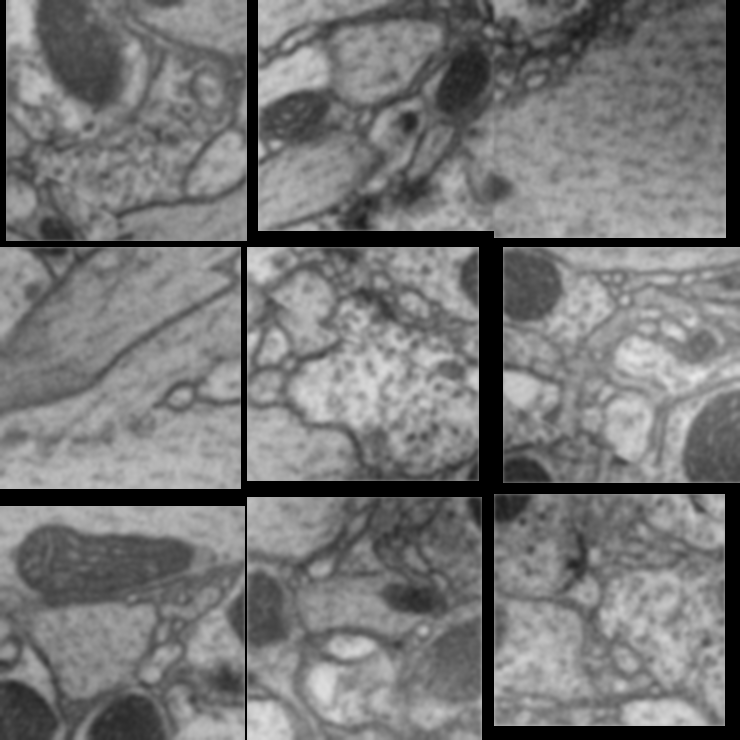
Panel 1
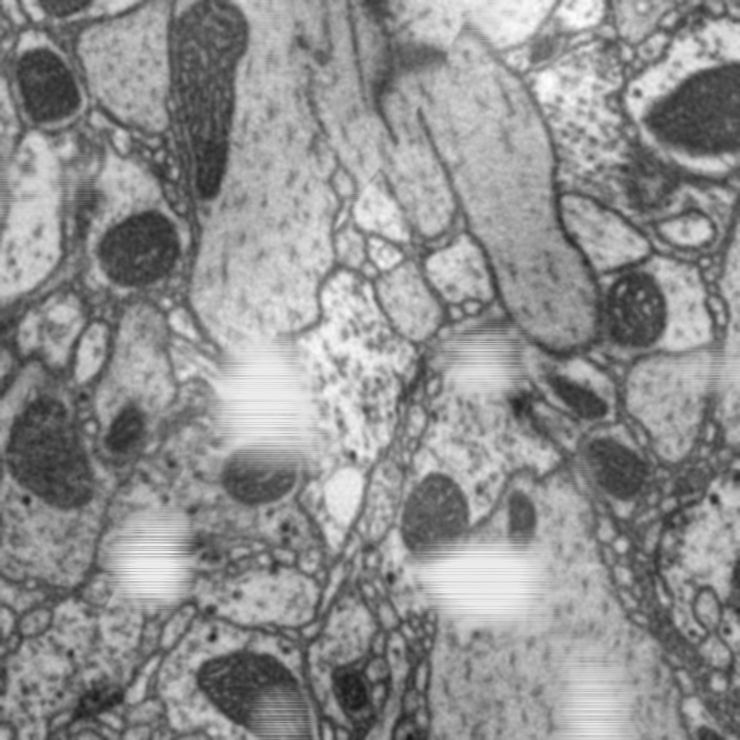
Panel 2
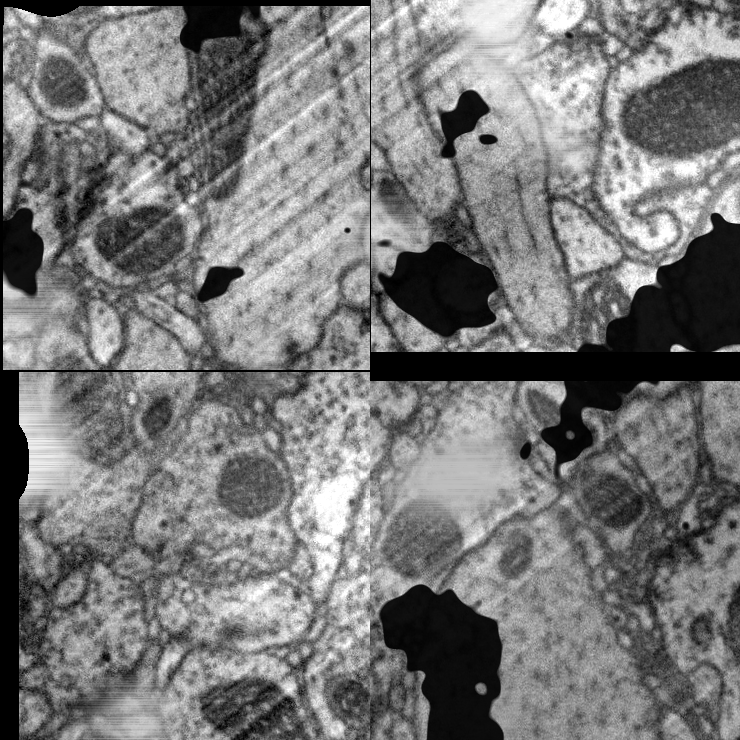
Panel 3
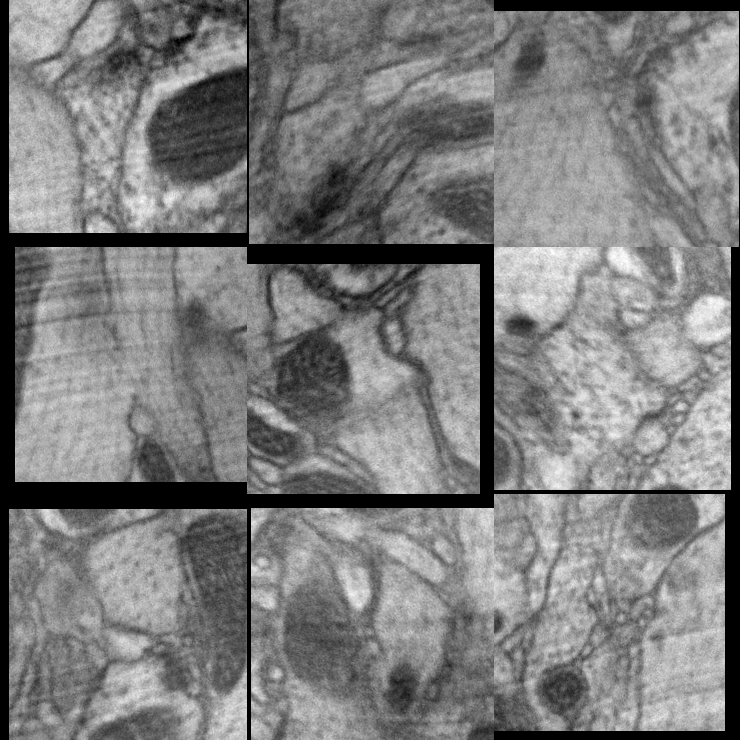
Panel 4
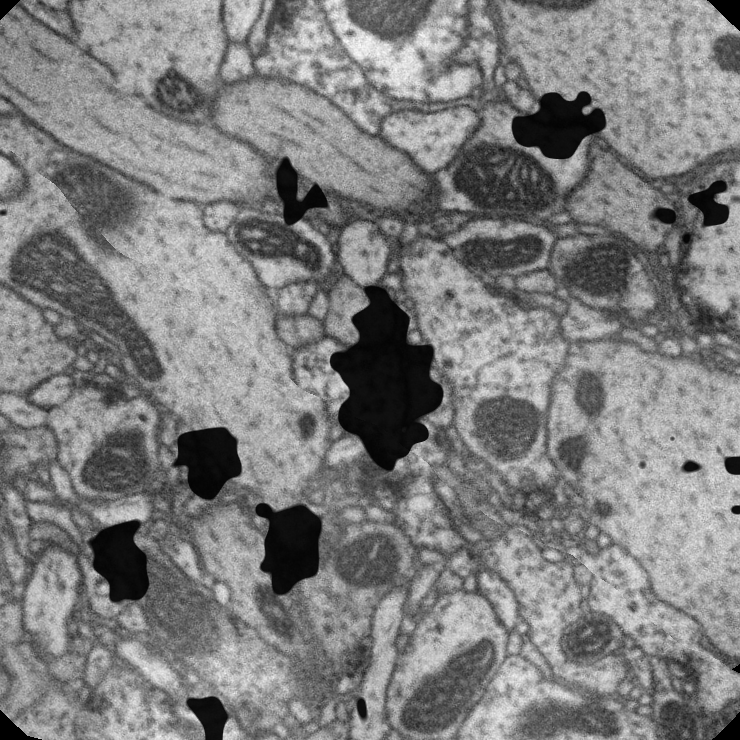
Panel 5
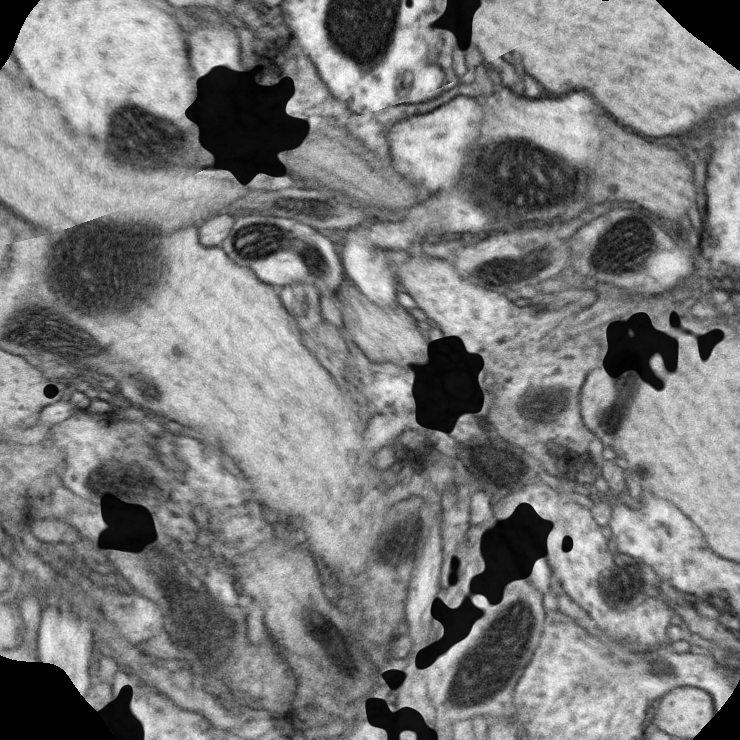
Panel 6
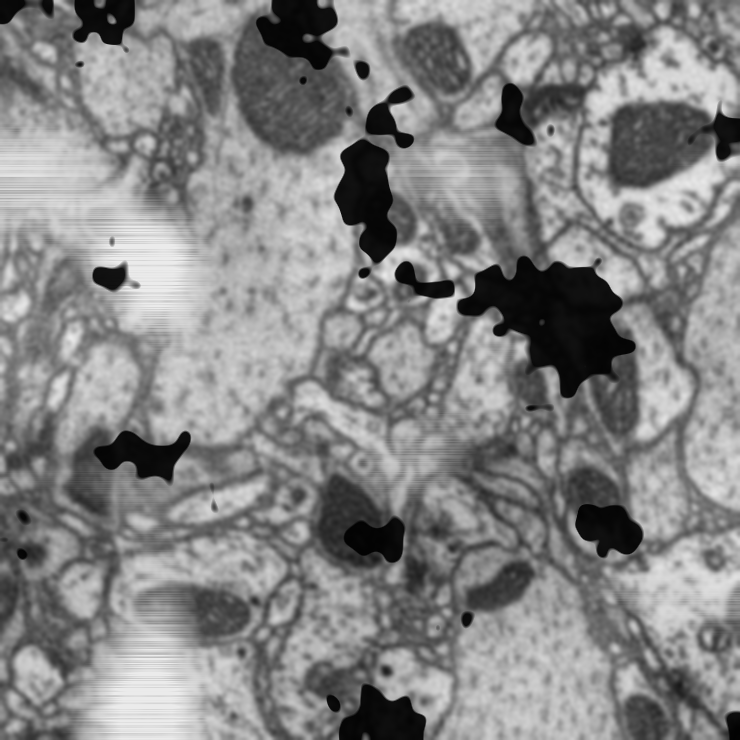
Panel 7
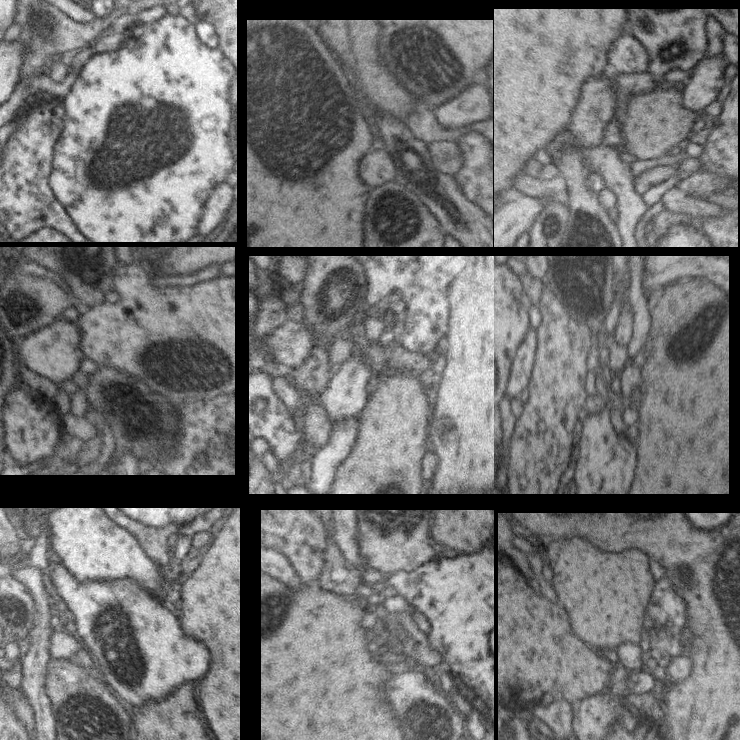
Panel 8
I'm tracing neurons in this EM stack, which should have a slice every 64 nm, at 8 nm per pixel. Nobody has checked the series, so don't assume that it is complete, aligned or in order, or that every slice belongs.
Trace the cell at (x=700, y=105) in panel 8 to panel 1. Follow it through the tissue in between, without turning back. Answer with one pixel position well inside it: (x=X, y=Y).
(x=263, y=254)

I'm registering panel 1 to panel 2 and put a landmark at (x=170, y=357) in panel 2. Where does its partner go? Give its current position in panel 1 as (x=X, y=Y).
(x=355, y=576)

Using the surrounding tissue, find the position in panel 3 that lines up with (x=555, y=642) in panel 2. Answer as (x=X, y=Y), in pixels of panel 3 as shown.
(x=547, y=653)

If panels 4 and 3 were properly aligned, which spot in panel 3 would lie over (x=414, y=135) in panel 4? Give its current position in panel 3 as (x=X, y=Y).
(x=173, y=642)

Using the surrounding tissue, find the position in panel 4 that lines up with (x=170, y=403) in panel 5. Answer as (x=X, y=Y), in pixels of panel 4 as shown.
(x=212, y=722)

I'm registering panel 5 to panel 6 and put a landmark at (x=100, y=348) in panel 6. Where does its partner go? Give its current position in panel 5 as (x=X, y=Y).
(x=111, y=306)

